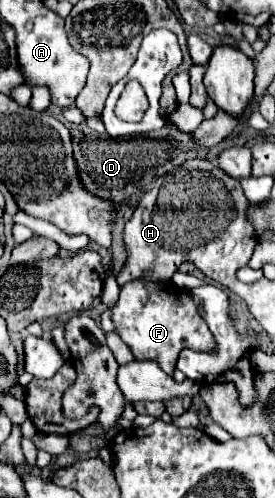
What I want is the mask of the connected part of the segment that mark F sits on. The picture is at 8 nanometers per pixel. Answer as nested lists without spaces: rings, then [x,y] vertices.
[[[130,281],[122,287],[120,299],[112,307],[112,321],[122,341],[130,347],[136,359],[156,361],[168,375],[176,367],[178,353],[182,349],[210,351],[214,347],[210,329],[204,319],[198,315],[196,303],[190,299],[186,289],[170,283],[148,283],[148,281]]]

